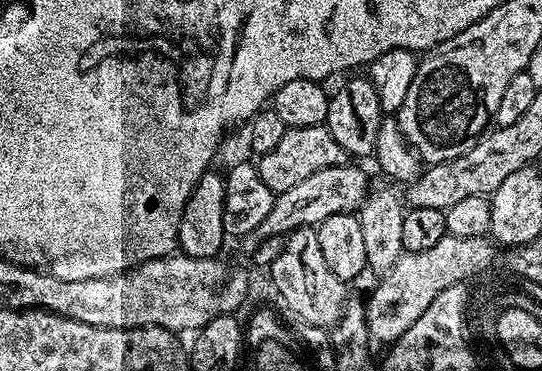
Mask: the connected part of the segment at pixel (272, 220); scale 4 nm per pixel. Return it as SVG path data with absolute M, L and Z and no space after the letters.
M348 161L329 169L320 169L318 173L305 177L305 181L293 185L293 189L278 192L273 201L273 209L269 209L269 217L265 217L257 229L245 236L248 248L254 249L274 235L288 236L298 227L318 225L325 221L325 217L333 217L337 213L358 212L359 206L369 194L369 186L367 187L366 173L361 168L354 167L353 163Z

